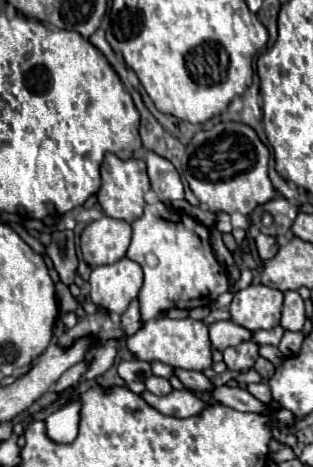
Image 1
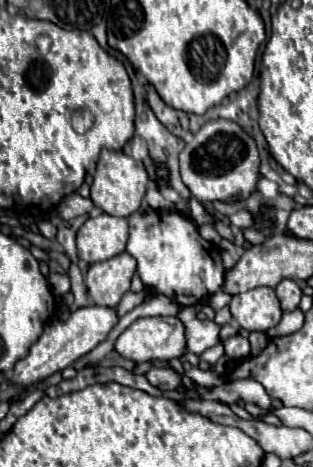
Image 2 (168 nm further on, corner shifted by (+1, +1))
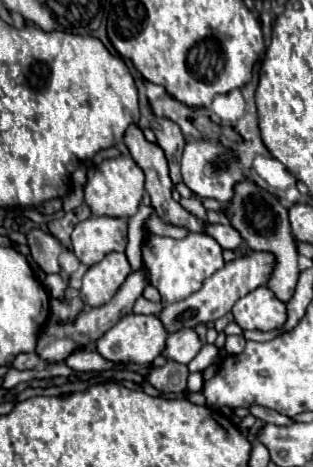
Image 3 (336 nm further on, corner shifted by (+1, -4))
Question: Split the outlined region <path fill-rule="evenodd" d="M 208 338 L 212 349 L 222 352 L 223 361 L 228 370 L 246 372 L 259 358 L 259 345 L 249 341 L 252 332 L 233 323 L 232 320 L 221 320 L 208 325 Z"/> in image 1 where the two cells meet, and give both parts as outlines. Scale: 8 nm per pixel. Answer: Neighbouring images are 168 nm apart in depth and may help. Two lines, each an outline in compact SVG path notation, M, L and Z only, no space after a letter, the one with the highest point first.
M221 320L208 325L208 338L212 349L224 351L226 347L235 347L242 341L249 341L252 332L233 323L232 320Z
M242 341L235 347L226 347L221 351L223 361L228 366L228 370L246 372L255 364L256 359L259 358L259 345L253 341Z

